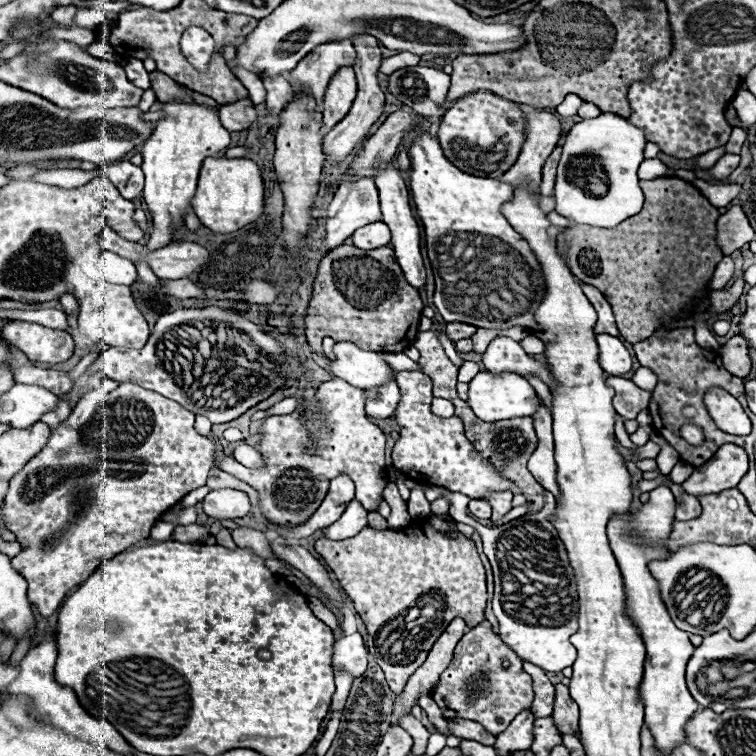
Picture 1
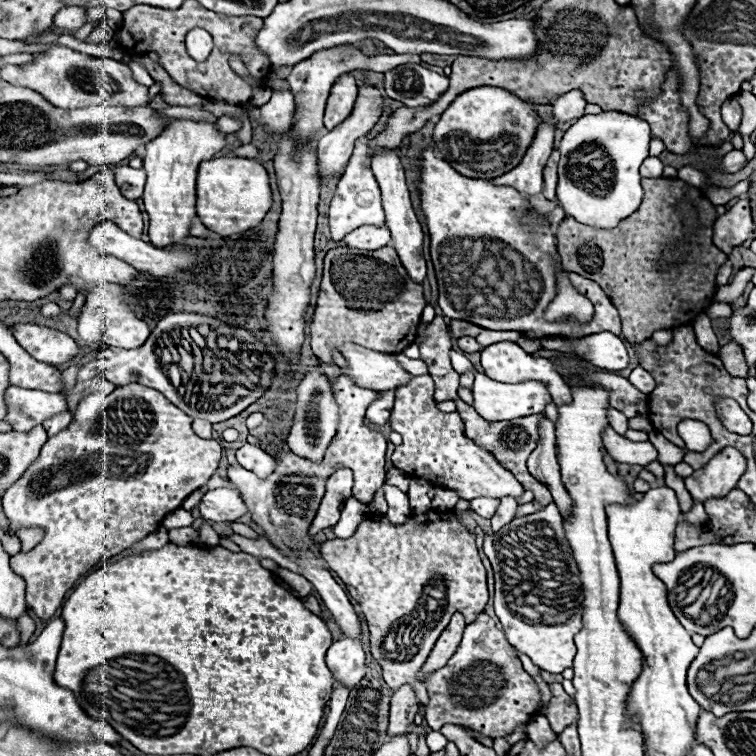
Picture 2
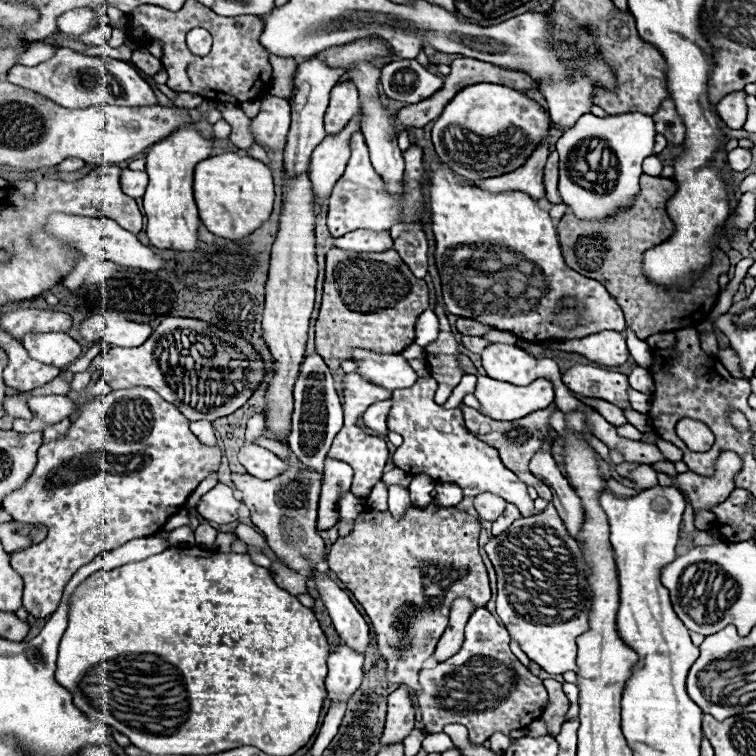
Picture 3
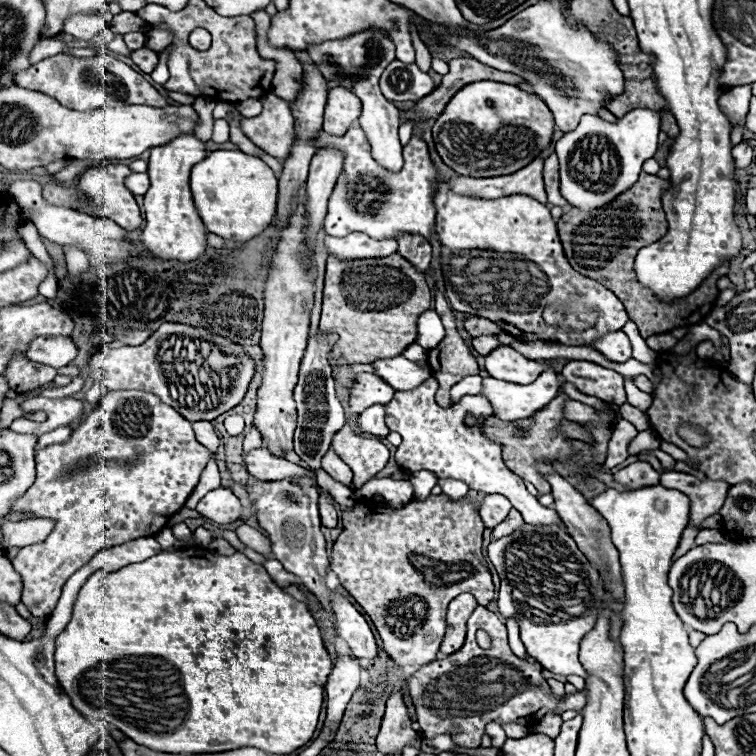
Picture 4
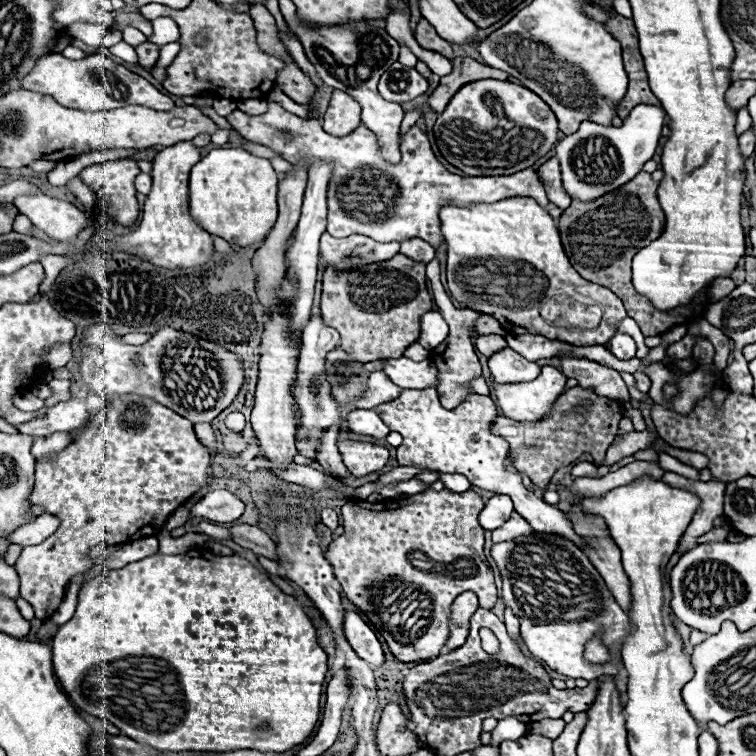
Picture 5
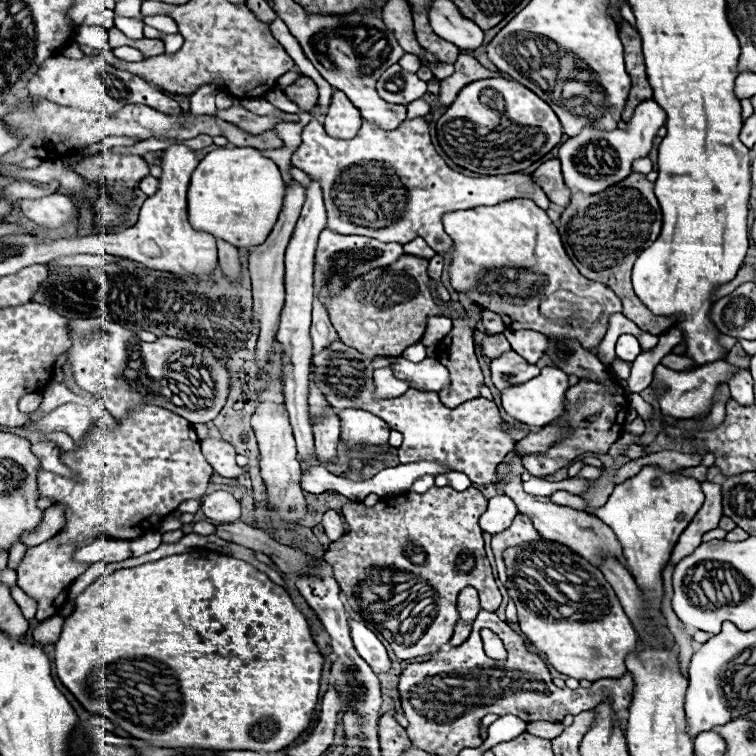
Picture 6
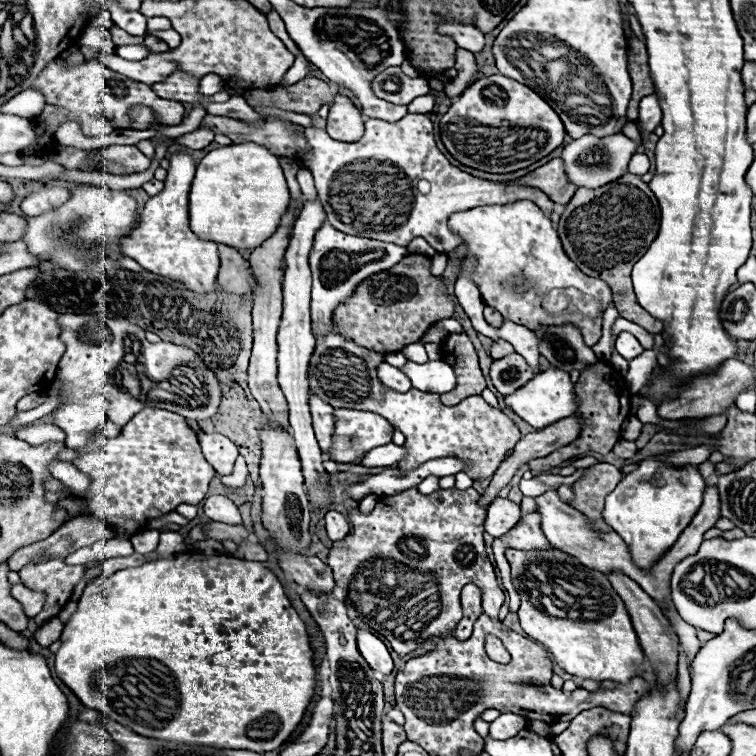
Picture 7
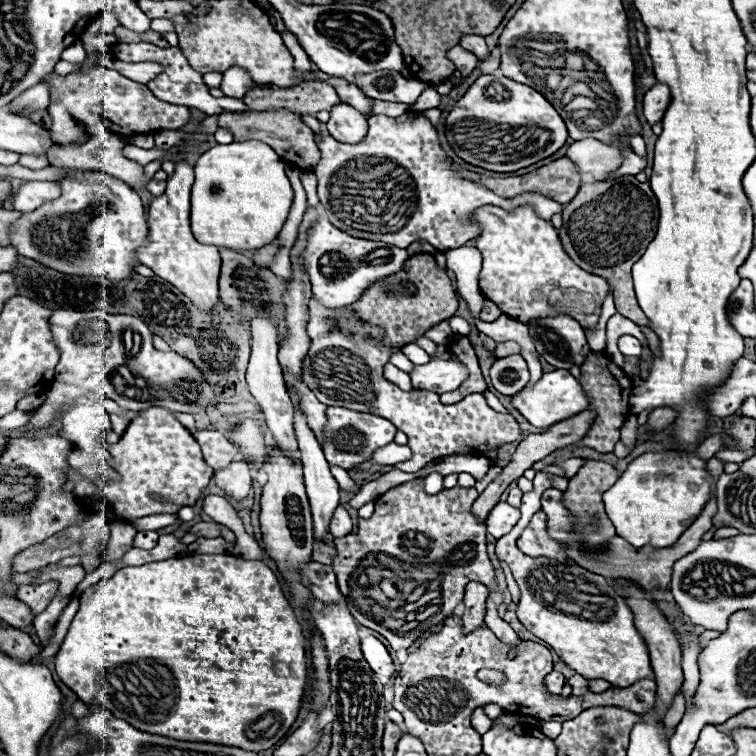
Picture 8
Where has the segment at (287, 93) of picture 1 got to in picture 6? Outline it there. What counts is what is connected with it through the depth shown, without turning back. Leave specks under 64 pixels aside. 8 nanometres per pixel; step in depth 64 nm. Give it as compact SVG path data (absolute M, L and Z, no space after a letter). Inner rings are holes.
M238 98L234 100L234 106L232 106L232 108L228 108L228 110L218 110L218 118L228 120L230 124L236 124L238 128L244 128L246 132L252 132L252 134L268 132L268 130L272 130L276 124L288 122L288 120L284 120L284 118L280 118L280 116L274 116L274 114L256 116L256 114L248 112L246 108L242 108ZM312 118L304 128L302 128L302 144L294 150L292 154L292 166L306 170L306 174L316 176L322 182L322 194L324 194L324 204L328 210L328 228L336 234L358 234L358 236L368 236L376 238L380 242L398 242L406 244L418 236L422 236L436 252L444 252L452 248L452 240L444 234L442 228L442 214L450 210L466 210L466 208L476 208L484 204L498 204L504 200L512 198L530 198L534 200L540 208L548 210L550 200L546 198L544 190L532 180L530 174L506 174L506 176L478 176L470 178L460 172L454 172L452 168L446 166L446 162L436 154L432 142L430 142L430 132L428 124L424 118L414 118L414 120L404 120L396 130L380 130L374 128L372 124L364 122L358 136L350 140L338 140L330 138L324 132L324 126ZM378 214L382 220L374 228L374 216Z

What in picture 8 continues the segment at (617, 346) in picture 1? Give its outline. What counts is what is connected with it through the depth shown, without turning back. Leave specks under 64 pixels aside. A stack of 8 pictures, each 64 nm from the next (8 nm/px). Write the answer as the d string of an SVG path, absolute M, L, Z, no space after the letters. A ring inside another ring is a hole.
M628 334L620 336L618 348L620 348L620 352L622 352L626 358L628 358L628 356L640 356L640 354L642 354L640 342L638 342L634 336L628 336Z

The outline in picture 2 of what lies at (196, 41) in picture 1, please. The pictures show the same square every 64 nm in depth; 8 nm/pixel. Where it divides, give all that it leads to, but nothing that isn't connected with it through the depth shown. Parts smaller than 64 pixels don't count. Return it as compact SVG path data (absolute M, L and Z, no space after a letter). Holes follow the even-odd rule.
M192 28L186 34L186 50L194 60L204 60L212 52L212 36L204 28Z

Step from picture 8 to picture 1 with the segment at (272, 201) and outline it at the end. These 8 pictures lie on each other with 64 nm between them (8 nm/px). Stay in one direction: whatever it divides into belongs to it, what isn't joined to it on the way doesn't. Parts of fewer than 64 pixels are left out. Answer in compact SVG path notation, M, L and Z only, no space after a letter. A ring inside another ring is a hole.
M206 158L202 162L196 194L192 196L192 208L206 228L220 234L240 230L254 222L264 208L264 182L258 166L244 158Z

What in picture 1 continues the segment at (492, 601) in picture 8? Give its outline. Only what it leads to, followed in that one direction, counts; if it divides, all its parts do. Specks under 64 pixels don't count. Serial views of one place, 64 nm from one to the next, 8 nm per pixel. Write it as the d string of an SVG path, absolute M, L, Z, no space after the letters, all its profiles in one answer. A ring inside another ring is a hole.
M418 518L412 522L412 526L402 530L374 530L366 526L354 538L346 538L338 542L318 540L314 546L316 552L332 568L346 596L354 602L356 612L364 620L368 628L368 650L382 666L390 688L394 686L404 690L408 678L426 660L440 632L444 632L444 628L456 616L464 618L468 628L474 628L474 624L480 624L480 620L484 620L486 572L474 542L470 538L464 538L462 534L458 538L450 538L448 534L436 532L424 518ZM426 594L442 602L444 614L442 614L442 622L424 640L424 652L418 654L416 660L410 664L390 664L390 660L384 660L382 654L374 654L379 650L375 645L378 630L388 620L404 614L408 608L414 608L420 596Z

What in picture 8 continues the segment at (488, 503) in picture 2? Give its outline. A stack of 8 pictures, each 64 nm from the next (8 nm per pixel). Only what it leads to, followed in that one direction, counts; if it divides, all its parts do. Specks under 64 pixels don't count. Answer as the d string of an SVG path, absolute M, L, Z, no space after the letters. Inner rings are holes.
M498 502L488 518L486 518L486 526L488 526L488 534L492 534L494 538L502 538L504 534L508 534L514 524L520 520L520 510L510 506L508 502Z

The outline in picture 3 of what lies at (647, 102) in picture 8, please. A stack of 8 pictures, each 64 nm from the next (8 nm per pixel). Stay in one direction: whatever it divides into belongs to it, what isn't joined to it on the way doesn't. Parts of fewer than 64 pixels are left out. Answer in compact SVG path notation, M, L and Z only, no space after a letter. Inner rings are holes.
M628 112L610 114L606 118L584 114L572 128L564 130L562 138L556 142L556 150L560 152L558 192L562 202L574 216L580 216L580 220L604 220L618 210L628 210L632 200L640 194L638 178L642 174L642 160L654 154L654 136L654 122L648 114ZM598 190L610 192L600 194Z

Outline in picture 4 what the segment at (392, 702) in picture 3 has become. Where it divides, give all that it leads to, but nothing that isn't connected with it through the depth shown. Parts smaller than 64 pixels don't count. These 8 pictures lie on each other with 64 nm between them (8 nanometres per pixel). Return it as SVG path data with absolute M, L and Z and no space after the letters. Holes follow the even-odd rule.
M402 692L390 694L386 702L386 714L380 726L380 734L376 738L378 752L392 754L400 752L406 744L420 744L418 732L412 728L412 718L408 712L408 706L404 702Z

